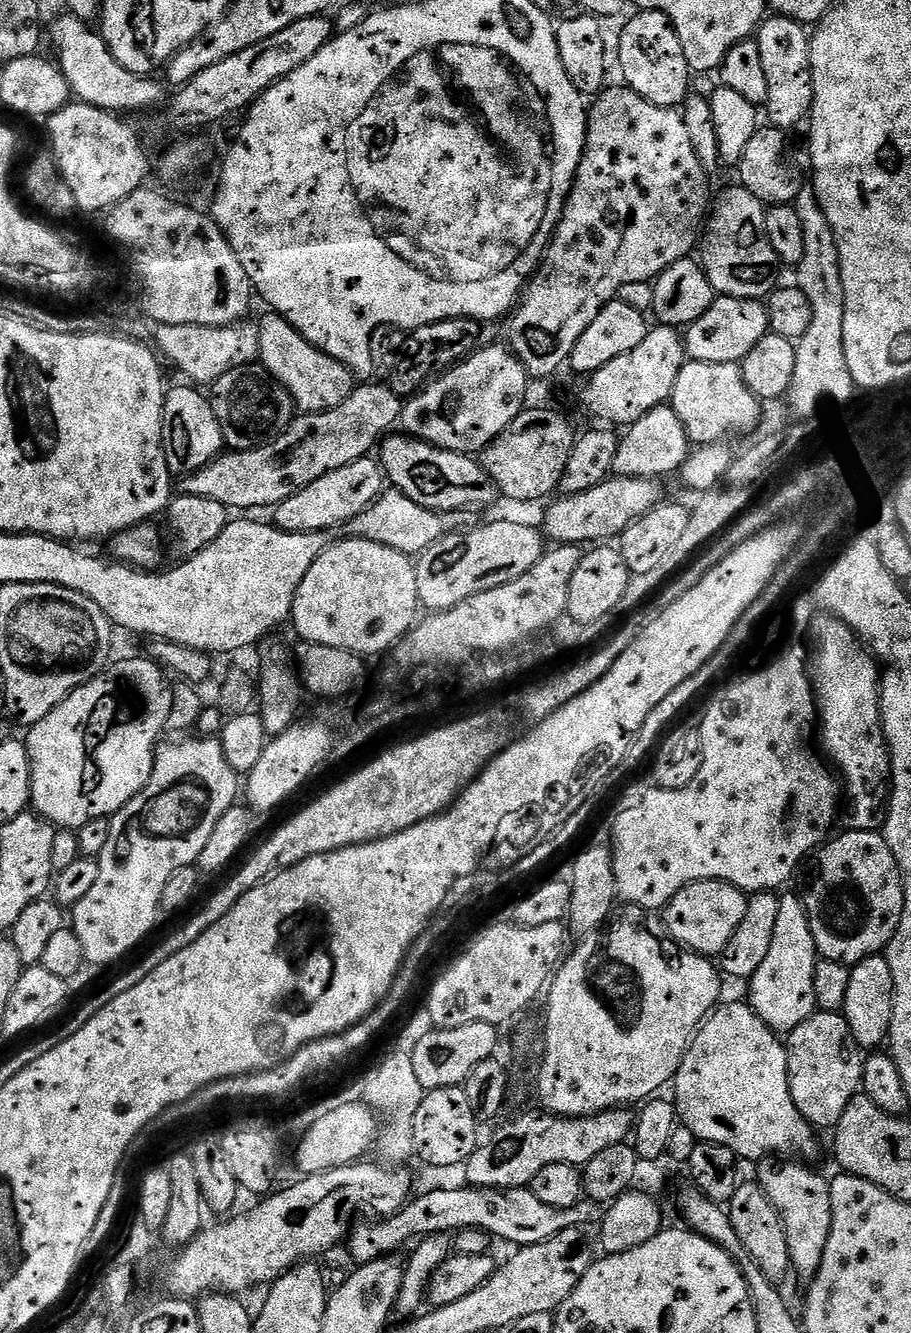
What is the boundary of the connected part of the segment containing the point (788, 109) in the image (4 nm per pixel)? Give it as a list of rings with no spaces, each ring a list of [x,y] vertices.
[[[772,14],[761,23],[754,39],[758,42],[758,51],[762,53],[762,67],[768,84],[767,123],[771,127],[785,130],[791,130],[795,124],[803,125],[809,119],[814,98],[809,29],[796,20]]]

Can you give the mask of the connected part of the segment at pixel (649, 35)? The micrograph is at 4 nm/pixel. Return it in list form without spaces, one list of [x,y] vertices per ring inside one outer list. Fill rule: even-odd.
[[[643,10],[635,14],[637,16],[620,32],[620,72],[624,75],[623,83],[646,98],[646,102],[654,102],[654,106],[679,109],[690,95],[690,69],[682,42],[666,14]]]

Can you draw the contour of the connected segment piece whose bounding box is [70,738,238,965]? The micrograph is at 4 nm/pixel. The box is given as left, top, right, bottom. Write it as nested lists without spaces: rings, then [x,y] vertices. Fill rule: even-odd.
[[[180,738],[175,742],[177,744],[161,743],[156,749],[156,760],[152,763],[152,773],[146,782],[144,789],[135,796],[132,801],[126,805],[115,816],[111,817],[112,825],[110,826],[110,839],[106,842],[106,850],[102,850],[102,854],[98,858],[100,865],[98,866],[98,882],[94,882],[94,886],[90,886],[86,898],[82,898],[71,909],[70,926],[80,936],[80,941],[84,944],[84,958],[89,965],[92,964],[112,964],[119,956],[124,956],[131,950],[135,944],[140,944],[148,936],[148,931],[156,924],[156,915],[161,915],[160,899],[162,898],[162,890],[165,889],[175,872],[182,867],[190,867],[199,861],[202,850],[206,850],[206,842],[210,842],[210,834],[214,834],[214,826],[218,826],[218,818],[222,818],[222,814],[226,814],[226,810],[230,810],[237,803],[236,800],[236,779],[238,773],[231,768],[223,754],[223,746],[219,739],[212,740],[184,740],[188,738]]]

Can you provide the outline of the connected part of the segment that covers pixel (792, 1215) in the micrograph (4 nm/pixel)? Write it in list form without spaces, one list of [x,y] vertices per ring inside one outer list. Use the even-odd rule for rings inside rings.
[[[769,1154],[755,1165],[755,1179],[762,1186],[764,1193],[770,1202],[774,1202],[774,1210],[782,1218],[782,1226],[786,1230],[786,1242],[790,1245],[790,1262],[793,1269],[801,1272],[805,1278],[815,1276],[818,1266],[822,1266],[822,1254],[826,1254],[826,1242],[830,1238],[830,1226],[832,1225],[832,1189],[829,1177],[819,1176],[812,1168],[807,1168],[805,1161],[800,1158],[785,1158],[780,1154]]]

